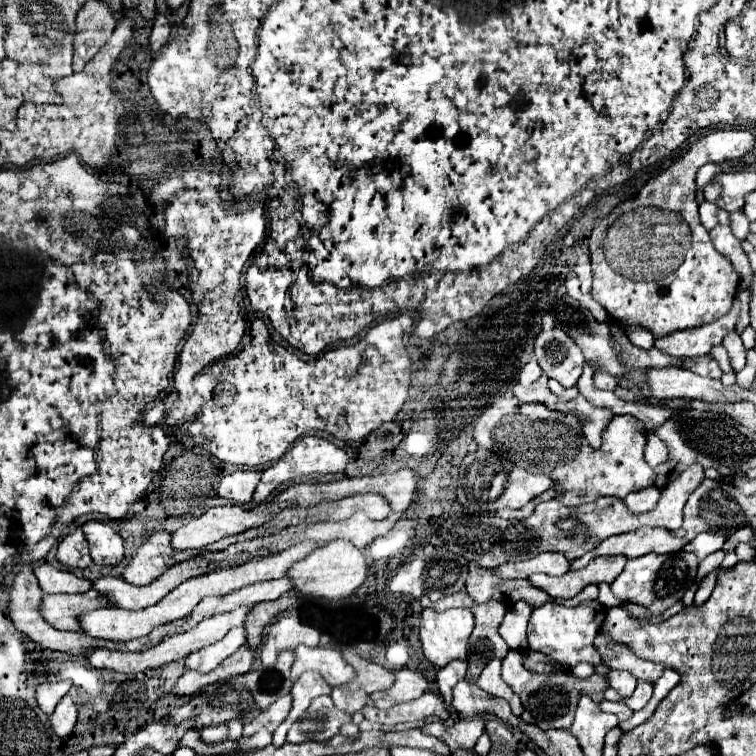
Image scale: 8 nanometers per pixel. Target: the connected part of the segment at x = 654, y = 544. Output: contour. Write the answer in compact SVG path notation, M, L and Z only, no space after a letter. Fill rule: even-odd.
M645 526L645 528L639 528L635 532L627 532L627 534L619 534L619 536L611 536L607 540L603 540L595 550L587 552L579 560L573 560L571 570L585 568L597 556L623 554L625 558L639 558L639 556L645 556L649 552L669 554L669 552L679 552L685 544L687 544L687 540L675 538L665 528L649 528L649 526Z

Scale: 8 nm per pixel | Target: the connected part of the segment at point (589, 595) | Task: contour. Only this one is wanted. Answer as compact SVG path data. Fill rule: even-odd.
M587 586L585 590L581 590L577 596L573 596L571 600L557 600L557 602L561 602L563 606L577 606L577 604L581 604L581 602L585 602L585 600L597 600L597 596L599 596L599 590L597 590L597 586Z

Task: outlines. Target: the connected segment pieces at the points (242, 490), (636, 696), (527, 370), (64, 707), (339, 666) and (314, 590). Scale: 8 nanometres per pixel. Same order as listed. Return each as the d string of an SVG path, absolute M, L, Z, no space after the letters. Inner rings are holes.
M237 470L221 478L217 496L227 498L231 504L245 504L251 500L259 480L261 480L261 472L257 470Z
M641 680L641 682L637 684L635 692L631 694L631 698L627 698L627 700L625 700L625 704L627 704L631 710L641 710L641 708L649 702L651 692L653 692L653 684L651 684L651 682Z
M531 360L529 364L525 364L519 371L519 384L529 386L529 384L533 384L541 374L543 374L543 372L541 372L537 360Z
M65 696L51 714L51 726L57 736L69 736L73 732L75 722L77 722L77 706L73 704L71 696Z
M301 644L295 648L295 664L291 668L291 680L295 682L307 670L319 672L329 686L339 686L353 678L353 668L341 658L339 650L319 646L309 648Z
M335 540L325 544L323 548L317 548L305 560L295 564L287 576L295 580L295 588L301 594L323 598L329 602L339 602L349 598L365 582L367 570L369 570L369 564L363 550L355 548L353 544L347 544L347 540Z

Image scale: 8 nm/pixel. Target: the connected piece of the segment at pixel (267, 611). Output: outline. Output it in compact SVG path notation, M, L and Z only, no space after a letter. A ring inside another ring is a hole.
M291 590L283 596L279 596L279 600L271 600L271 602L263 602L263 604L257 604L249 616L247 616L247 622L245 622L245 628L247 628L247 644L255 650L261 640L263 640L263 628L277 616L281 614L283 610L291 608L295 602L299 600L299 592L297 590Z

